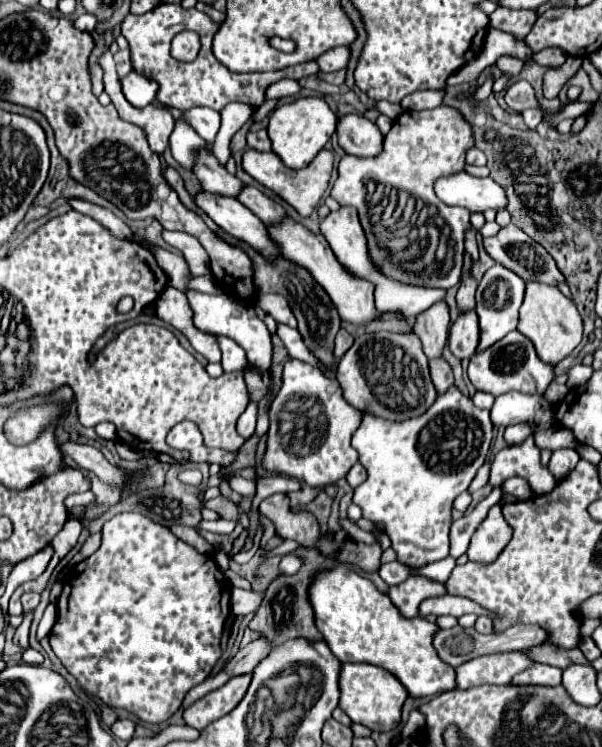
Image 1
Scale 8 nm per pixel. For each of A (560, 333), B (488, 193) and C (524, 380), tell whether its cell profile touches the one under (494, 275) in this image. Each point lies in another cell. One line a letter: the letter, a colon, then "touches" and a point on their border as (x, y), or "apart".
A: touches (520, 306)
B: apart
C: touches (496, 340)

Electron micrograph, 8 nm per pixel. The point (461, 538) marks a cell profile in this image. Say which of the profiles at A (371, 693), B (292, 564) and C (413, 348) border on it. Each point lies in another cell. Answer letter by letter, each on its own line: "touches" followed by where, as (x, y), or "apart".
A: apart
B: apart
C: apart

